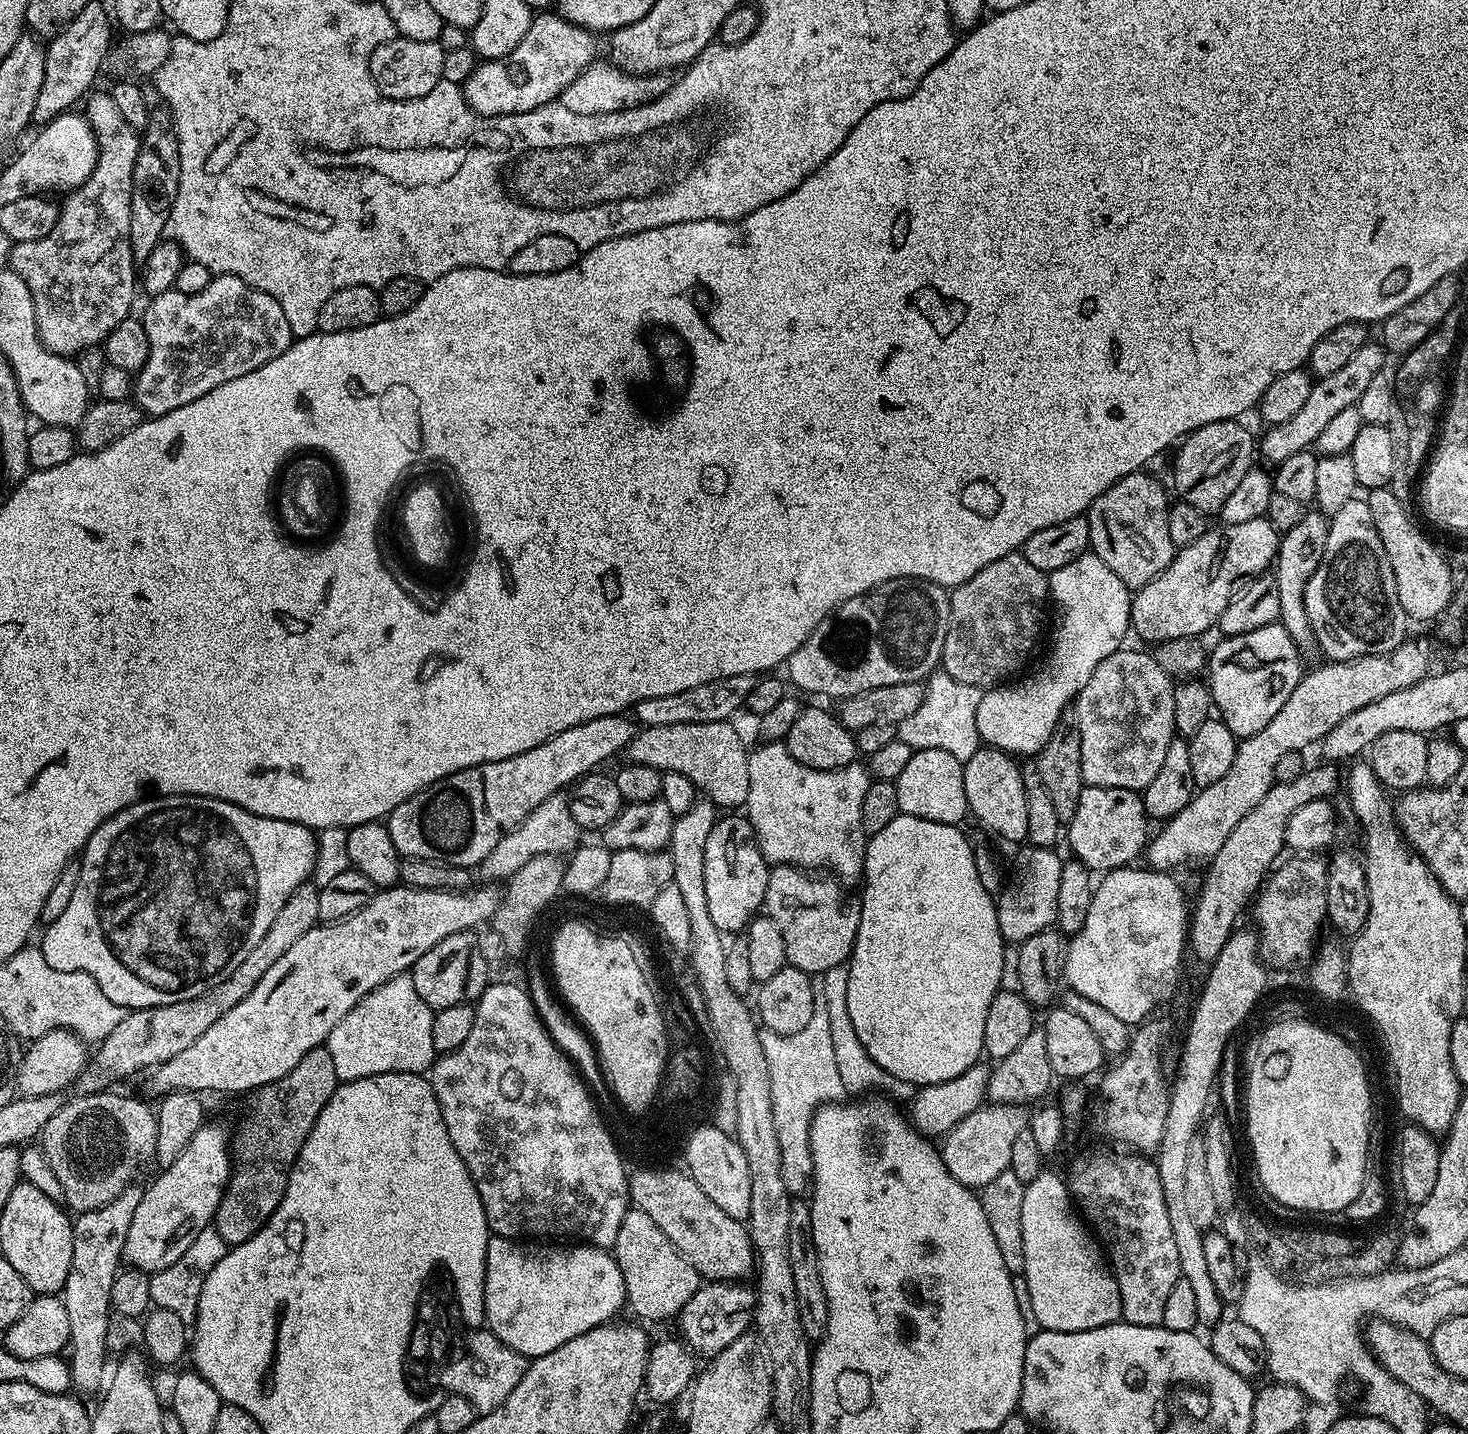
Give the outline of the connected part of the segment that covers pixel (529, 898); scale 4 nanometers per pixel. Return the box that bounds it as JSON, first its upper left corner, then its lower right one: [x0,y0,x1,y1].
[490,854,566,956]

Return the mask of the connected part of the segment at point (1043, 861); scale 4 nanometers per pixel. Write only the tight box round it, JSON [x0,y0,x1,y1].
[996,846,1065,942]

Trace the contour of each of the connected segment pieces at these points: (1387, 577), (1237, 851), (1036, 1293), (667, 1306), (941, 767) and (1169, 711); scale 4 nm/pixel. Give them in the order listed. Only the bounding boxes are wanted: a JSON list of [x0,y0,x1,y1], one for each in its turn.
[[1304,498,1410,661],[1190,762,1342,966],[1022,1170,1121,1332],[610,1207,702,1321],[894,749,969,825],[1074,647,1177,793]]

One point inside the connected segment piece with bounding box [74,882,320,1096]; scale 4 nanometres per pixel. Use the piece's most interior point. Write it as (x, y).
(146, 1037)

